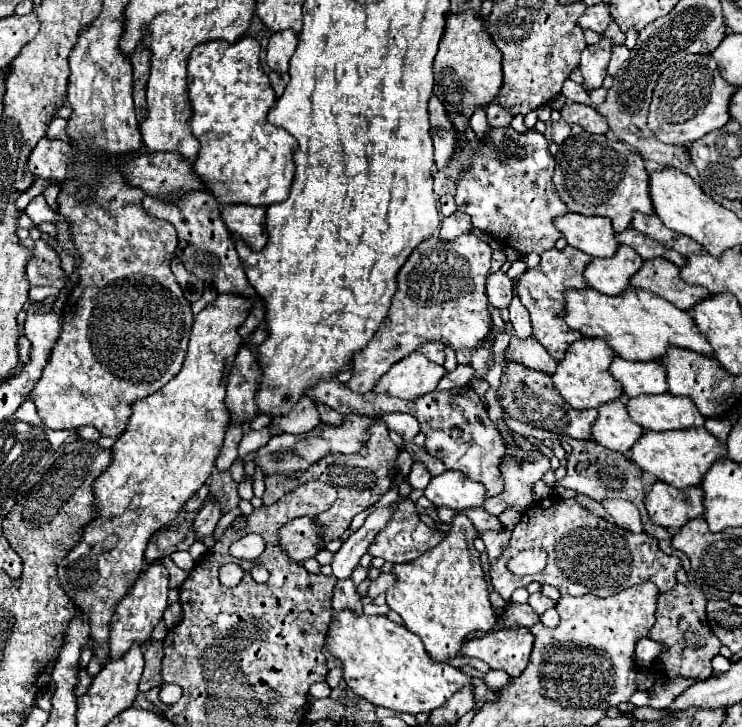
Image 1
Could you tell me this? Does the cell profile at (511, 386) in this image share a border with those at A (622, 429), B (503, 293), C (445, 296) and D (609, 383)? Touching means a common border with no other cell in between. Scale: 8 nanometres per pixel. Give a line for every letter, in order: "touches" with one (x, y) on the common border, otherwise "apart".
A: touches (593, 424)
B: apart
C: apart
D: touches (565, 400)

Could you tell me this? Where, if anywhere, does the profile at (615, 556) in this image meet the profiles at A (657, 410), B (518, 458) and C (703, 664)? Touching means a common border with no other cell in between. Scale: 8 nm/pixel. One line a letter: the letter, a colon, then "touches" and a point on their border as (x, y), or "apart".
A: apart
B: touches (529, 506)
C: touches (671, 589)

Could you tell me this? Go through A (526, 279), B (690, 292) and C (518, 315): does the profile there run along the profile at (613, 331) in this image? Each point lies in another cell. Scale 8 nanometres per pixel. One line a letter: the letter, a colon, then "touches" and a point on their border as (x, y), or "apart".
A: touches (564, 309)
B: touches (660, 296)
C: apart

